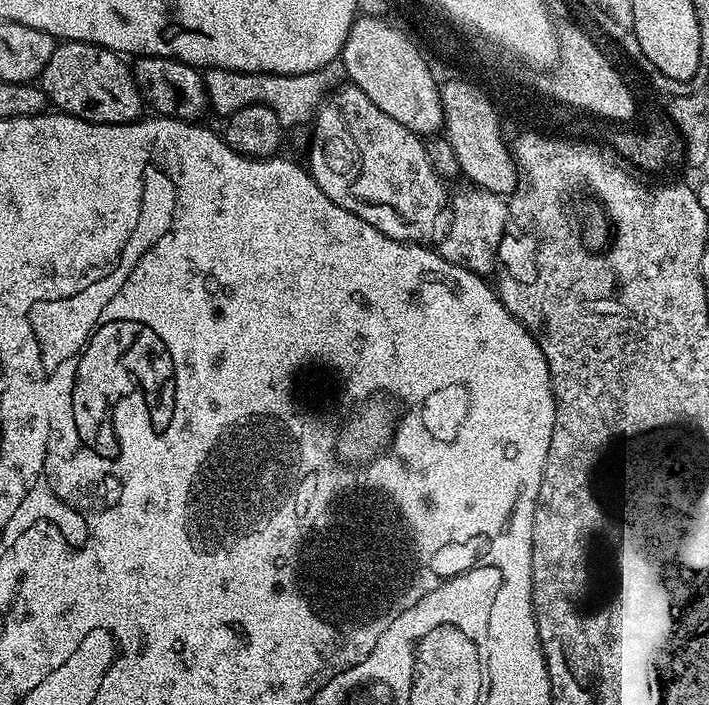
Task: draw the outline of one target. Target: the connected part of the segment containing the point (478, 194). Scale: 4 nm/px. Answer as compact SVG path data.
M467 186L461 192L451 193L450 212L452 217L448 220L448 229L444 232L444 237L440 240L438 251L442 258L446 258L451 264L461 264L463 268L469 268L477 276L487 277L497 267L497 252L499 244L502 242L504 231L507 228L508 204L505 197L495 196L493 192L488 192L485 188Z

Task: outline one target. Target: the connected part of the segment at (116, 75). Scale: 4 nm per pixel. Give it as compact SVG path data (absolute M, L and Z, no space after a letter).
M65 40L57 43L50 62L42 69L38 77L38 86L48 96L49 105L65 116L77 116L79 120L89 120L92 124L132 124L141 119L146 105L132 79L129 65L123 64L121 57L109 48L99 48L96 44L87 44L85 40Z

